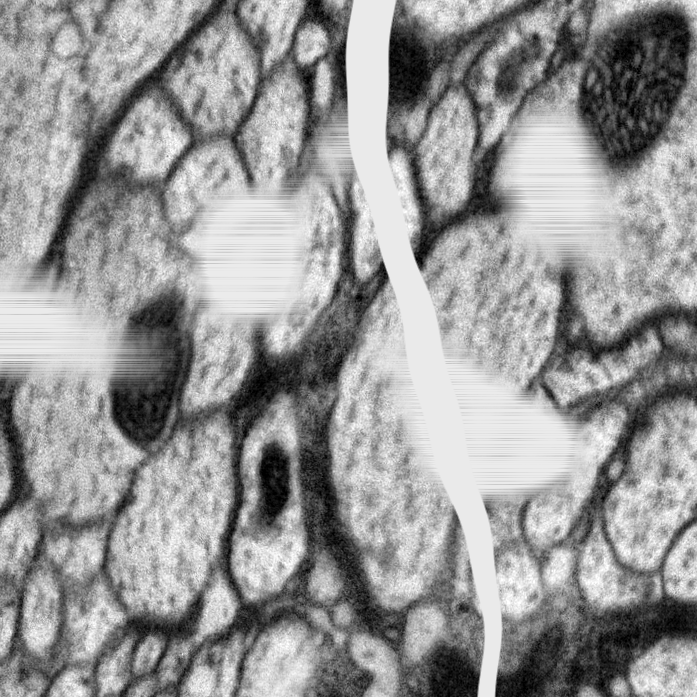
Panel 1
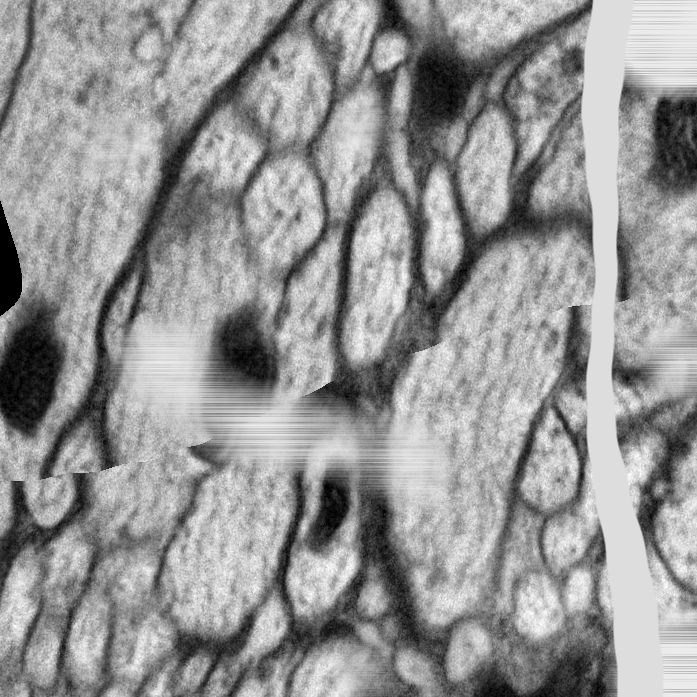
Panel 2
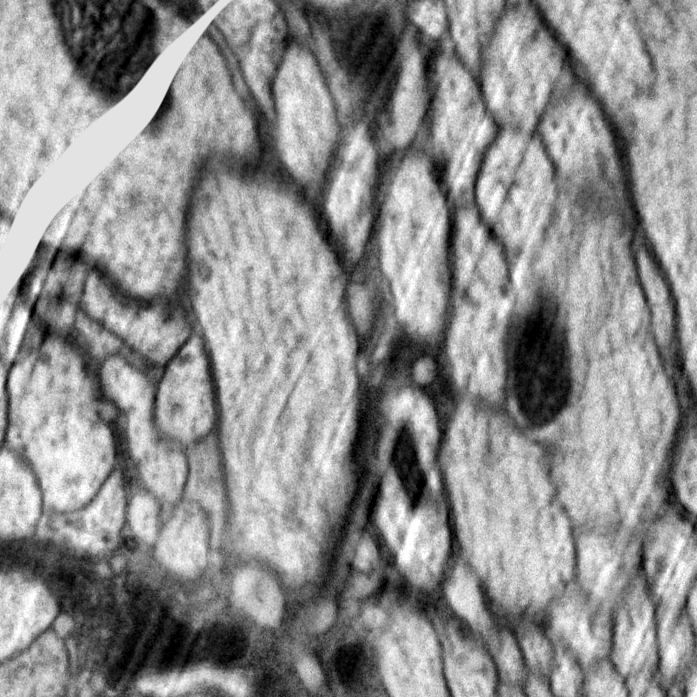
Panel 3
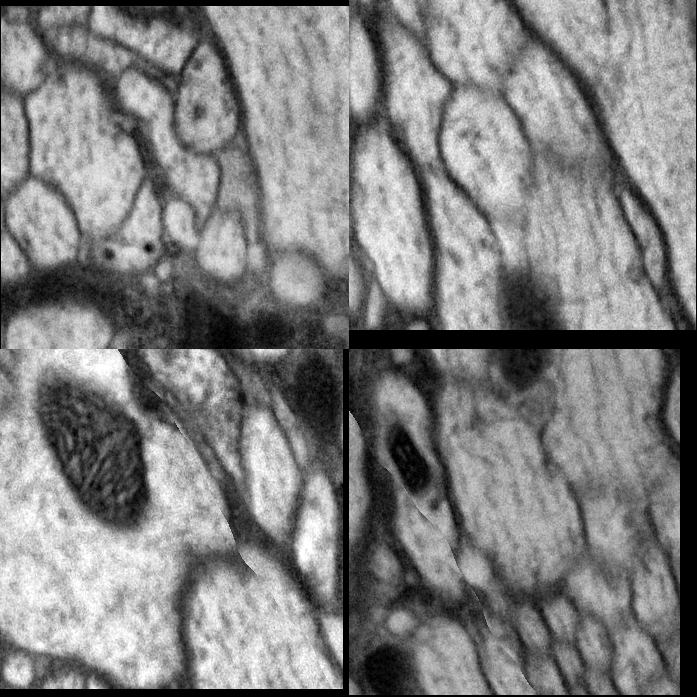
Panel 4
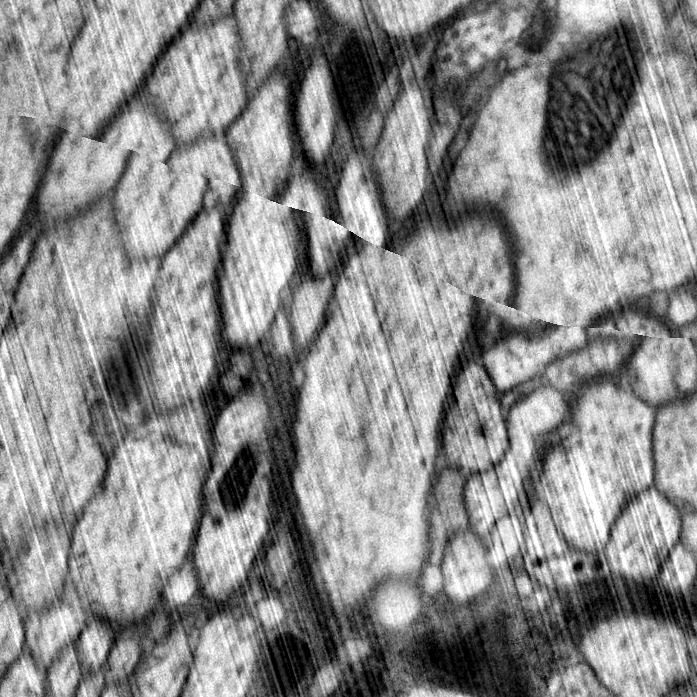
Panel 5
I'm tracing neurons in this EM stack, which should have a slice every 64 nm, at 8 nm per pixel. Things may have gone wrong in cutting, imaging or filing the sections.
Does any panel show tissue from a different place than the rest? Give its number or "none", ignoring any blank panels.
none

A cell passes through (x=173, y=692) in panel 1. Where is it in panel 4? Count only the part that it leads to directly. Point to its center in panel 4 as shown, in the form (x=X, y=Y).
(x=545, y=681)

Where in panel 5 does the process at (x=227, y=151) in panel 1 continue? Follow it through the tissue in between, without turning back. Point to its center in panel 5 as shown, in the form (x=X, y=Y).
(x=162, y=189)

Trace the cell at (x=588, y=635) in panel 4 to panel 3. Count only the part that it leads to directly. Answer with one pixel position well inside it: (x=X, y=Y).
(x=566, y=681)

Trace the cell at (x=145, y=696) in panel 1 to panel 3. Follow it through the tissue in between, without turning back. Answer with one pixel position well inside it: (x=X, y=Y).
(x=538, y=689)

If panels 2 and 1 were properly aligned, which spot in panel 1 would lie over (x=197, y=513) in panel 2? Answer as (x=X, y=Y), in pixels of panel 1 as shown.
(x=136, y=502)

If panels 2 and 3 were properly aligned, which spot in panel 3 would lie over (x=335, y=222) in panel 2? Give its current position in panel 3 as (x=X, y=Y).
(x=464, y=188)

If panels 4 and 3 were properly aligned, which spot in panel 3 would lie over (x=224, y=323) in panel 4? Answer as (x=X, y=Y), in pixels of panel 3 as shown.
(x=173, y=627)

